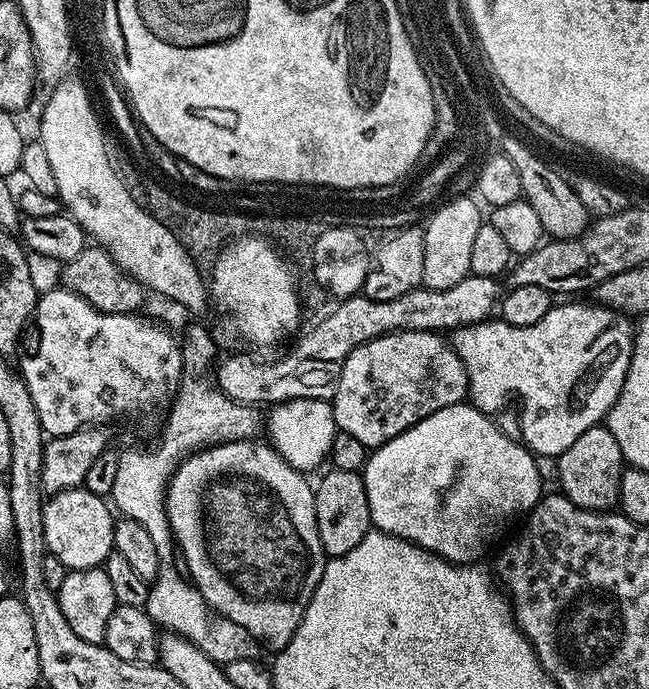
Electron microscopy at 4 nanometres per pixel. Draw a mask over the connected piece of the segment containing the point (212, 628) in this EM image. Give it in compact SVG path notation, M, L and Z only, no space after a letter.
M159 562L159 572L149 587L148 600L144 607L151 619L161 625L166 624L164 626L171 631L186 637L217 664L227 664L234 660L255 661L259 652L262 652L260 642L245 627L216 615L199 589L182 574L181 577L178 570L176 564L164 566L164 562Z

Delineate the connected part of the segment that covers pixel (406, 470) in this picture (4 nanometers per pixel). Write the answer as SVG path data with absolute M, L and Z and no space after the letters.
M461 402L451 404L437 412L431 412L426 418L422 418L413 428L396 436L390 442L386 442L381 448L375 449L367 457L367 463L362 469L364 485L370 502L370 514L372 515L373 525L381 532L390 532L394 536L401 536L404 540L411 540L420 545L421 548L429 549L445 558L459 558L464 562L475 561L475 556L515 518L519 512L523 514L531 513L536 503L542 498L542 479L535 469L535 455L528 453L523 448L525 445L519 439L511 440L504 432L499 432L494 425L491 424L489 417L485 413L480 412L477 408L473 408L471 403Z

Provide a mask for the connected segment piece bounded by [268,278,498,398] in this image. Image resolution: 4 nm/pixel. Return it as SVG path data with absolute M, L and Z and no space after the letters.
M484 278L466 279L446 290L432 290L423 286L410 290L398 298L369 300L363 294L345 299L325 320L320 320L309 332L296 340L296 345L281 360L273 359L268 366L276 374L272 391L280 398L316 398L320 388L328 384L327 376L337 371L347 356L358 346L392 332L436 332L440 328L454 330L466 324L481 323L488 312L497 307L498 292L488 288Z

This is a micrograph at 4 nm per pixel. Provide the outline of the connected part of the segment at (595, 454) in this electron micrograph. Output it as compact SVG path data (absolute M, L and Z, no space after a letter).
M597 426L586 430L573 444L567 445L558 456L559 477L563 495L579 508L590 512L607 513L615 509L620 502L620 479L626 467L626 461L614 434L606 426Z

